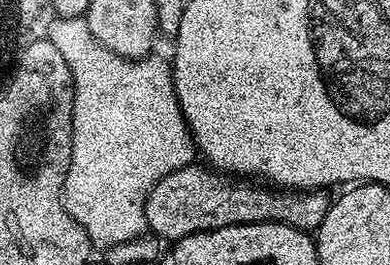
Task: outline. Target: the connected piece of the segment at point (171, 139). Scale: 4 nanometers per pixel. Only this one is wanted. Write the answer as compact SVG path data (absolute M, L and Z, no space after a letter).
M84 17L53 19L49 37L50 42L59 47L59 55L63 55L71 71L73 103L83 103L79 107L101 109L101 145L113 145L113 241L117 245L134 241L146 232L145 200L155 183L195 161L193 134L189 132L189 124L185 122L175 95L170 62L158 55L136 59L121 57L91 35L91 27Z

